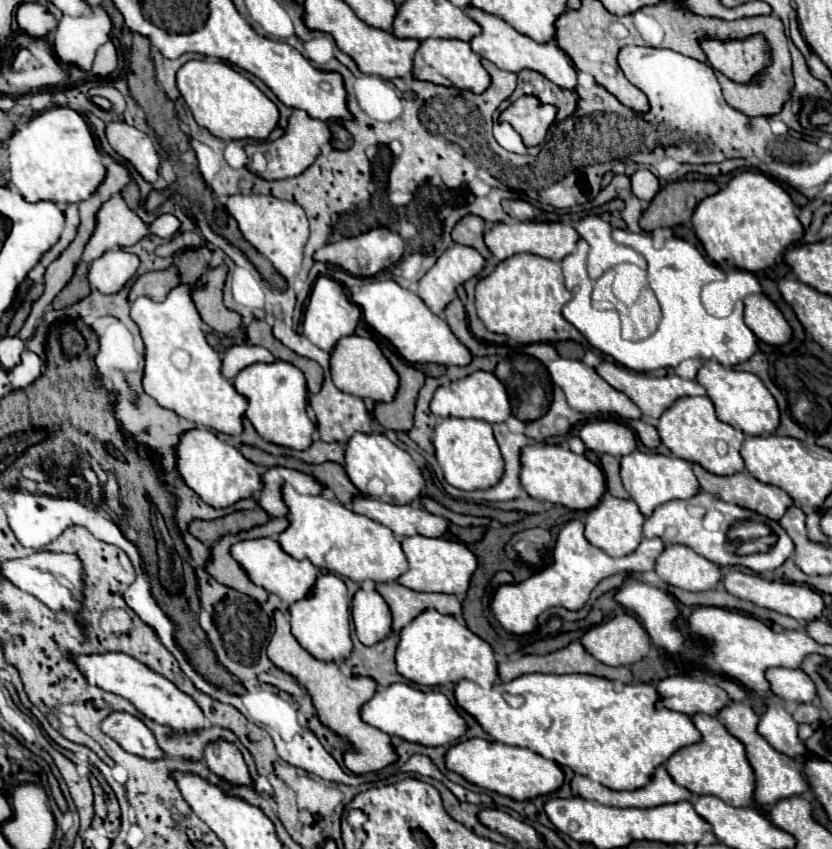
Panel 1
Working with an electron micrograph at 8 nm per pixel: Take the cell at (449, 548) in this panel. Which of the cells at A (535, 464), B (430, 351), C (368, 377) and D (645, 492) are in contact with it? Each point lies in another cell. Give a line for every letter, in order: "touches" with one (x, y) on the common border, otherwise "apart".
A: apart
B: apart
C: apart
D: apart

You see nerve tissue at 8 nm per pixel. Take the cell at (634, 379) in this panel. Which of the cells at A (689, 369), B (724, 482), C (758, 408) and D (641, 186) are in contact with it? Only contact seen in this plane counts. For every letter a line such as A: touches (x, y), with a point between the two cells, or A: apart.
A: touches (682, 376)
B: apart
C: touches (702, 386)
D: apart

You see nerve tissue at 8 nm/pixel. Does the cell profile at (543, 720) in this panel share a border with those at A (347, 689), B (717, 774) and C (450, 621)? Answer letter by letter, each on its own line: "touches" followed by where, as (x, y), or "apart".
A: apart
B: touches (688, 744)
C: touches (476, 682)

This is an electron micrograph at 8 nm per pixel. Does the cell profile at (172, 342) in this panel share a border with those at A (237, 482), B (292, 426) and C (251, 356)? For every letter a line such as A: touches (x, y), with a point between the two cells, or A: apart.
A: touches (209, 429)
B: touches (242, 395)
C: touches (221, 371)

